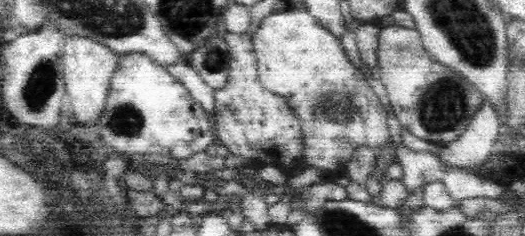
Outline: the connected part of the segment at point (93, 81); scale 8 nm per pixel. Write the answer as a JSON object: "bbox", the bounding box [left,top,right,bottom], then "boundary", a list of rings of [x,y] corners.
{"bbox":[60,34,119,125],"boundary":[[[67,34],[64,39],[60,63],[63,65],[66,97],[70,102],[70,109],[74,113],[75,120],[89,125],[97,119],[101,111],[119,53],[105,42],[97,41],[95,37],[85,36],[85,34]]]}

